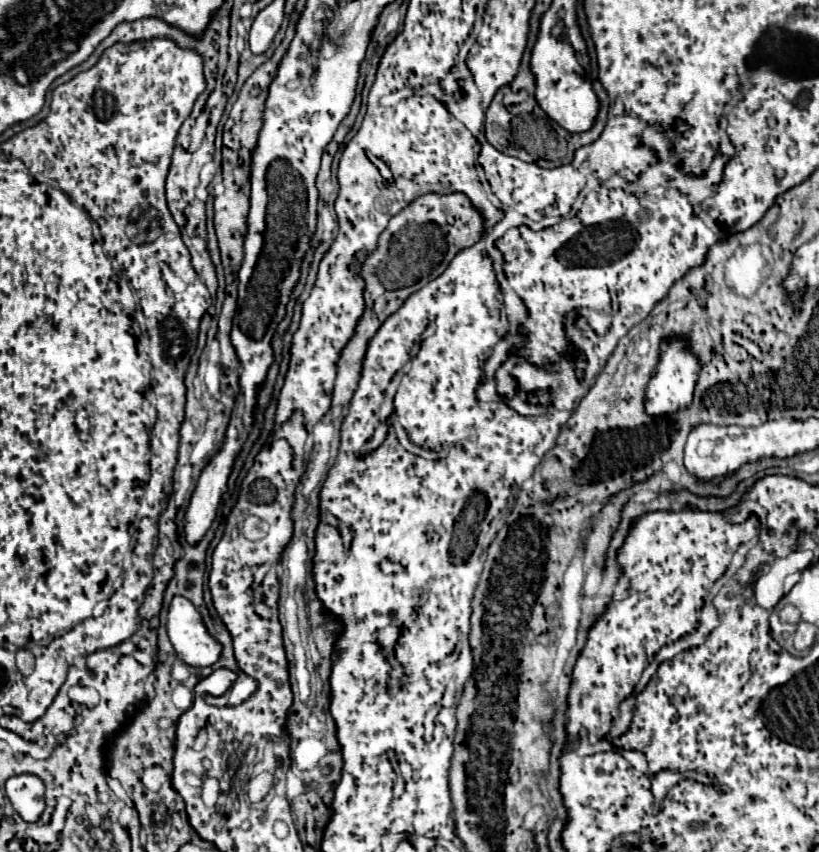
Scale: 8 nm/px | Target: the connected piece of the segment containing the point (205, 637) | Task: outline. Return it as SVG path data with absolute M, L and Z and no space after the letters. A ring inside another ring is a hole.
M173 597L167 633L177 657L191 667L211 667L221 657L223 645L209 635L201 613L185 597Z

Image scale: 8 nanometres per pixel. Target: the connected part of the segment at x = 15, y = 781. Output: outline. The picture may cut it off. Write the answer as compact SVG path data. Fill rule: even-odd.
M15 775L5 783L5 795L23 821L33 823L45 811L45 785L35 775Z

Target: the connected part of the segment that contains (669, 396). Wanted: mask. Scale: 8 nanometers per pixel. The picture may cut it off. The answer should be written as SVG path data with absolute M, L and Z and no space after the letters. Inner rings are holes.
M671 339L663 343L659 367L647 387L645 411L649 415L679 411L679 407L687 407L687 403L691 403L693 387L695 387L695 355L691 355L687 343L683 343L681 339Z

